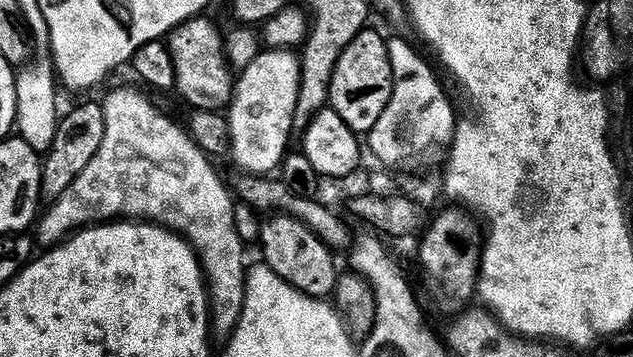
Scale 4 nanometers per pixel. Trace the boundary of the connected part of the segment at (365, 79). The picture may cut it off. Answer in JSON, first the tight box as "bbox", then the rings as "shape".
{"bbox":[330,27,395,135],"shape":[[[374,27],[364,29],[357,35],[357,39],[353,39],[353,43],[349,43],[349,47],[345,47],[345,51],[341,55],[341,59],[337,59],[337,67],[333,71],[330,108],[335,109],[337,115],[341,115],[341,119],[345,119],[345,123],[349,123],[352,131],[360,135],[370,134],[377,119],[381,119],[381,113],[385,111],[385,107],[389,107],[389,99],[393,95],[395,76],[389,59],[387,43],[388,38],[382,37]]]}

